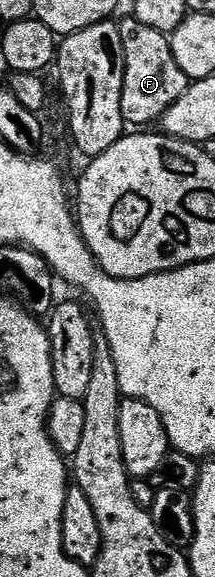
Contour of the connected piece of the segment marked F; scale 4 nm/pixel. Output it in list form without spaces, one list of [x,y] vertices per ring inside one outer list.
[[[126,16],[120,19],[121,35],[123,36],[123,56],[125,71],[123,72],[123,116],[126,123],[133,128],[149,128],[160,123],[165,114],[187,92],[191,80],[179,68],[175,61],[175,52],[171,48],[169,38],[155,28],[147,28],[147,24],[138,18]]]

